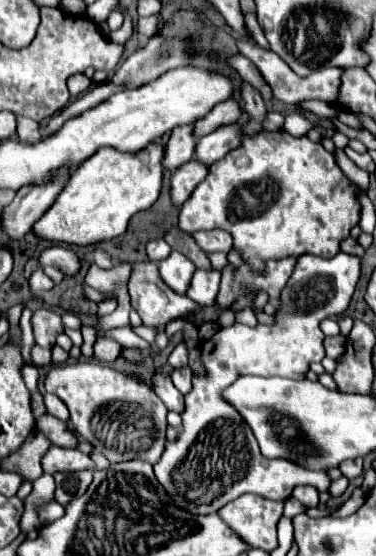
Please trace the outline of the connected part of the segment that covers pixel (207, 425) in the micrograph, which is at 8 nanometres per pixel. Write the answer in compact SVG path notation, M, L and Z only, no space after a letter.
M339 253L333 259L301 255L287 287L281 291L279 315L273 325L259 323L247 327L233 323L199 343L205 373L193 375L193 389L185 395L181 433L175 443L165 445L161 459L153 465L157 481L169 491L177 507L193 515L211 515L245 493L285 501L297 485L313 485L319 491L327 491L331 481L325 471L309 471L285 459L265 459L251 427L247 427L235 407L223 399L223 391L241 375L305 379L309 365L321 361L325 355L325 335L319 323L331 315L343 315L355 291L359 271L359 257L347 253Z

